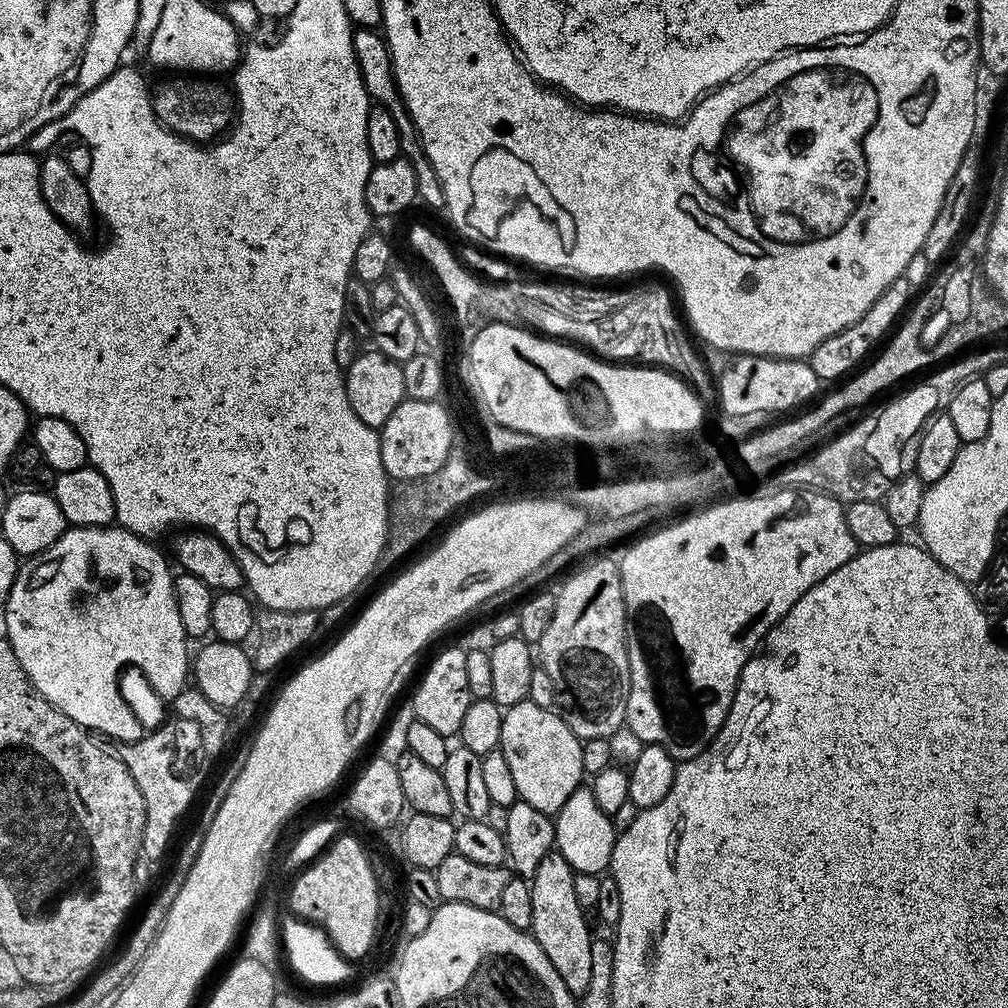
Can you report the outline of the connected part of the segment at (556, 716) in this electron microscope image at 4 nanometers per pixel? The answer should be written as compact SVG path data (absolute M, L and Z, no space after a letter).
M532 700L518 702L513 708L507 709L502 718L502 738L499 750L506 754L506 762L510 765L510 775L514 777L514 786L518 786L520 799L530 802L534 810L542 810L555 814L562 810L566 798L581 787L586 773L582 766L582 741L570 730L567 720L559 711L538 706Z

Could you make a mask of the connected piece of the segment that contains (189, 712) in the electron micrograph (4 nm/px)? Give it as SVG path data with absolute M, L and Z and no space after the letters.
M192 686L185 687L176 696L175 703L180 704L180 716L166 721L157 732L149 731L133 744L120 744L118 748L120 761L128 767L130 774L134 774L134 782L138 782L138 790L142 790L146 802L148 817L142 838L145 861L163 858L180 815L203 786L216 755L224 748L226 716L221 709L213 706Z

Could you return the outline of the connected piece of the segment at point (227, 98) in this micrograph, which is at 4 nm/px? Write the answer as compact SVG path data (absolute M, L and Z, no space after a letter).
M192 78L172 79L176 80L168 80L165 84L158 85L156 92L154 88L151 93L152 105L156 111L157 120L169 132L175 132L177 137L189 142L215 141L233 123L233 93L227 87L224 89L216 81L219 79L216 78L198 78L202 80L188 80Z

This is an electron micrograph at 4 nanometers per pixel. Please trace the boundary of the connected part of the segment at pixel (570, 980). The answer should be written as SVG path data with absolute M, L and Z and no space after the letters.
M553 850L542 858L538 870L530 878L532 897L534 898L534 918L532 919L531 933L542 946L546 958L558 970L558 978L566 984L566 990L579 998L583 996L586 986L590 986L591 959L590 946L594 933L588 929L586 909L578 906L578 897L574 894L574 878L576 873L562 858L562 854Z

